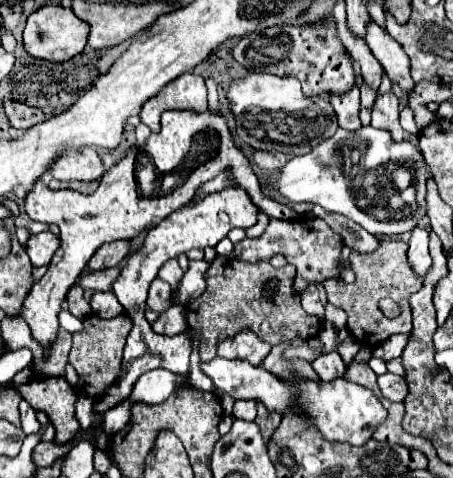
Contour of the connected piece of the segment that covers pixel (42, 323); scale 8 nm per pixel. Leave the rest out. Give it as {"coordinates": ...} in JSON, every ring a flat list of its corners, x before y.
{"coordinates":[[167,111,167,115,161,117,161,133,151,135,149,143,145,145,141,153,151,153,151,149,159,149,161,157,171,157,171,161,151,161,155,171,155,189,151,195,143,195,139,191,137,181,137,151,131,151,127,157,123,157,115,167,111,167,99,181,99,187,93,195,83,195,73,189,49,189,43,185,41,179,35,181,31,191,25,197,25,211,33,221,51,225,55,223,61,229,61,247,55,251,47,273,33,283,31,293,27,295,19,317,27,321,31,327,33,337,43,343,45,347,55,339,55,333,59,329,57,313,61,311,61,305,65,301,65,295,75,285,75,277,79,277,86,267,89,259,95,253,97,247,111,241,131,241,133,237,145,233,153,221,159,217,167,217,169,213,185,207,193,195,195,189,203,181,209,181,211,177,217,177,219,171,231,167,235,169,235,177,239,181,239,187,243,187,251,201,257,205,257,209,265,215,279,217,279,219,297,219,299,215,291,211,287,205,281,205,277,201,269,201,261,193,261,185,257,175,251,171,247,157,235,147,233,137,229,133,229,127,225,119,219,113,187,113,187,111]]}

